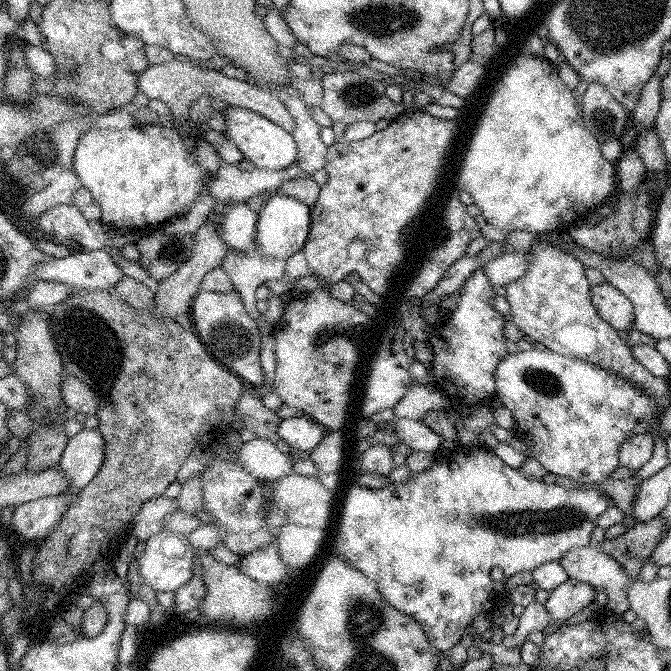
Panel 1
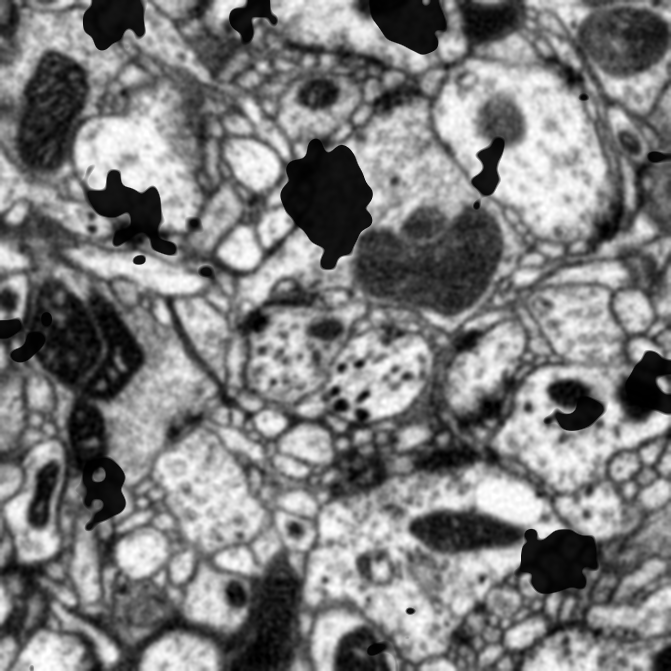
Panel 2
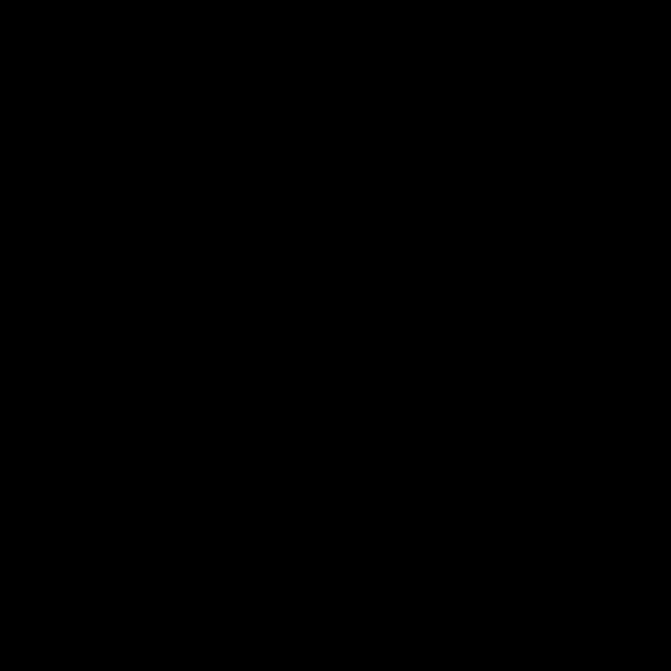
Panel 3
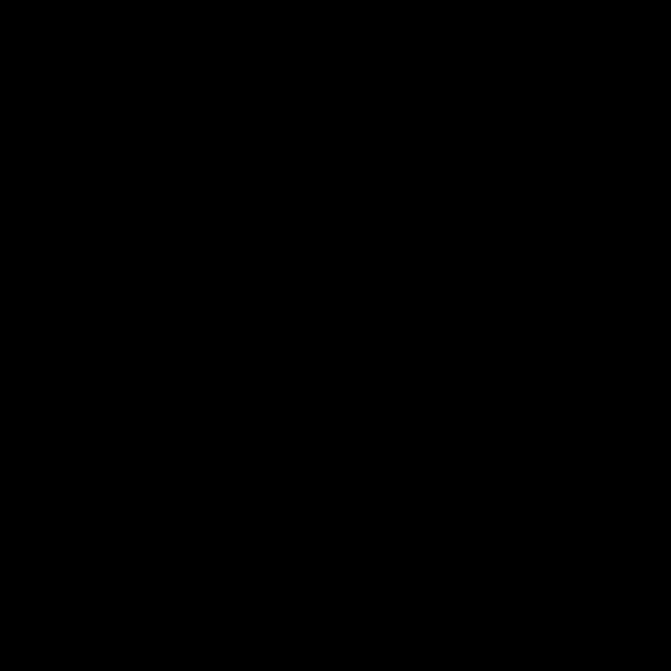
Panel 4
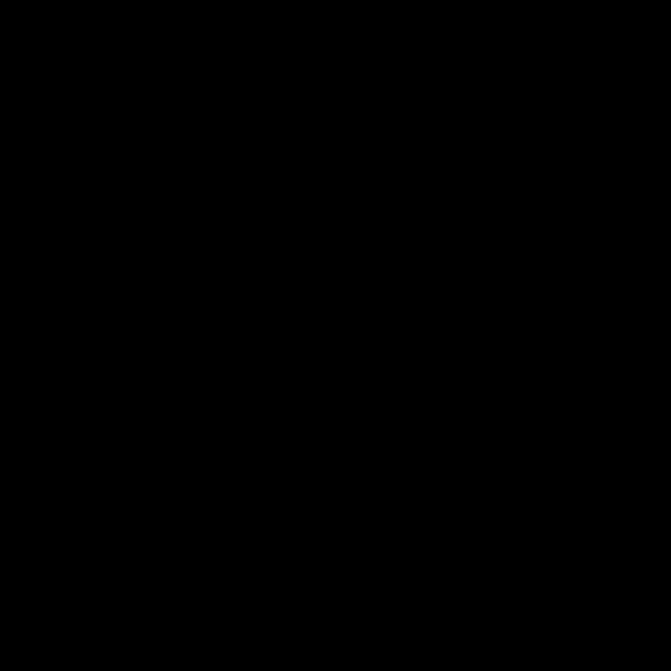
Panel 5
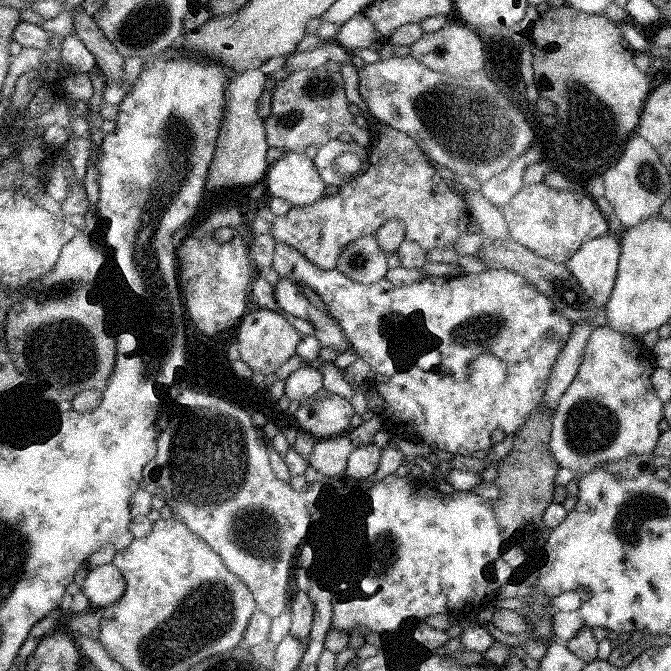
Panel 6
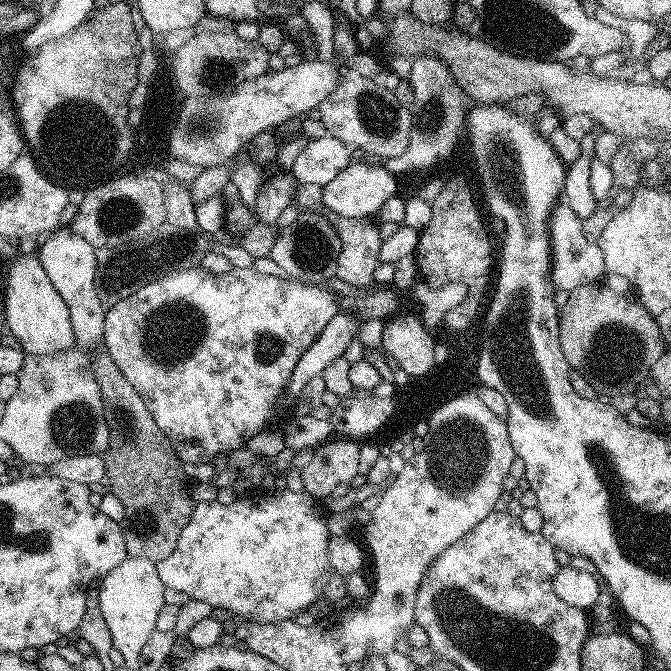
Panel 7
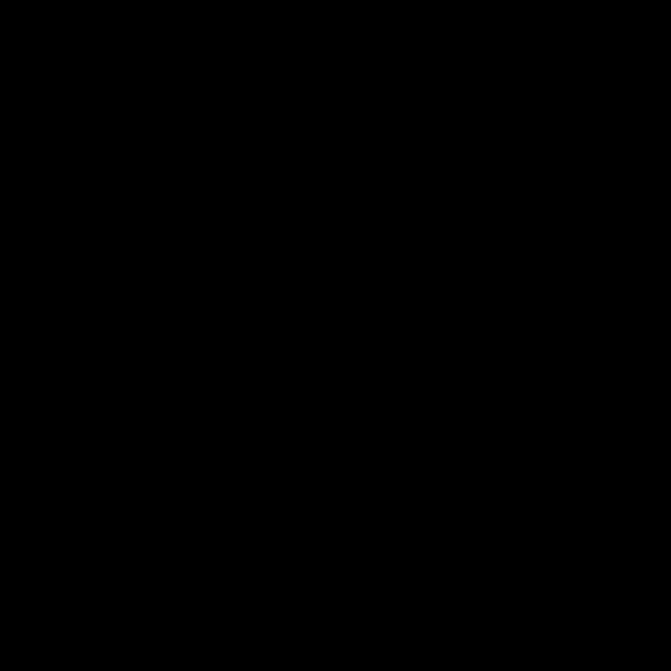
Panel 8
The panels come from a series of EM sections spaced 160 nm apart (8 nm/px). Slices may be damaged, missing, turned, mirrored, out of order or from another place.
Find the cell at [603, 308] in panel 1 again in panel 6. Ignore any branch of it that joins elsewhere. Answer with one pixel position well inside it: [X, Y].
[595, 265]

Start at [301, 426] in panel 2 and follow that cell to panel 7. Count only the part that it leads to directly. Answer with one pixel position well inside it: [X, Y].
[338, 463]

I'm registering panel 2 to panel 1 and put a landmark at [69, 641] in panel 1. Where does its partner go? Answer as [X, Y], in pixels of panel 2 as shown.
[66, 631]

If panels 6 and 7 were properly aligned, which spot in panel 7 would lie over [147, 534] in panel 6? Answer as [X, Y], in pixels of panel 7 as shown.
[523, 534]

